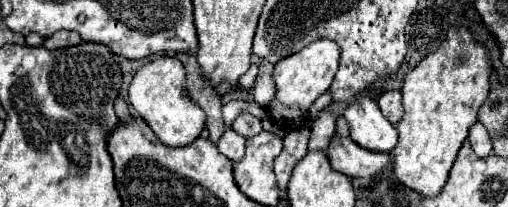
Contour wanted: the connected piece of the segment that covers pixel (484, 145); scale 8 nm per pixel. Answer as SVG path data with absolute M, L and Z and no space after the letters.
M476 122L472 128L470 128L470 136L468 136L468 142L470 142L470 148L476 156L484 158L484 156L490 156L492 154L492 142L490 142L490 136L488 132L484 130L484 126L480 122Z

